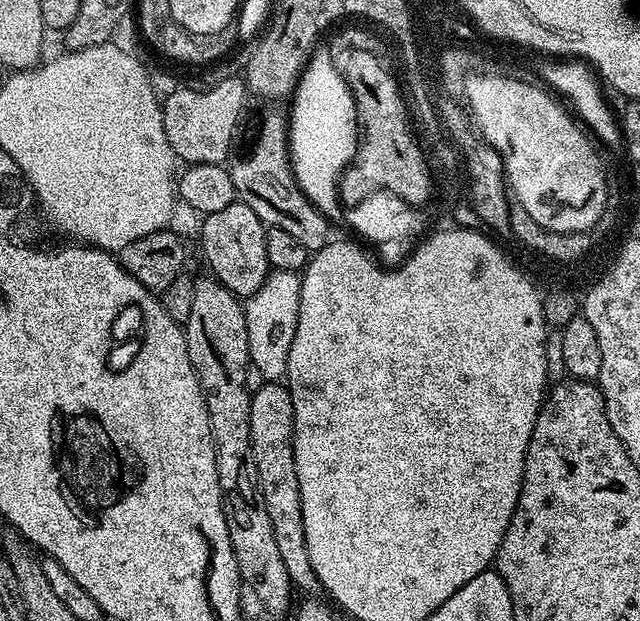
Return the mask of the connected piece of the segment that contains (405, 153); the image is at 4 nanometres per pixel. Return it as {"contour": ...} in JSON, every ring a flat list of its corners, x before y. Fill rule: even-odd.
{"contour":[[356,54,349,59,344,83,352,94,356,114,364,114,364,125,358,130,368,130,368,146,357,145,360,166,356,166,356,170,347,166,340,175,338,197,341,203,351,208,376,191,388,191,411,204,422,204,427,190,427,178,424,176,419,154,415,146,412,146,411,138,408,138,404,113,396,96,395,86,368,54]]}

